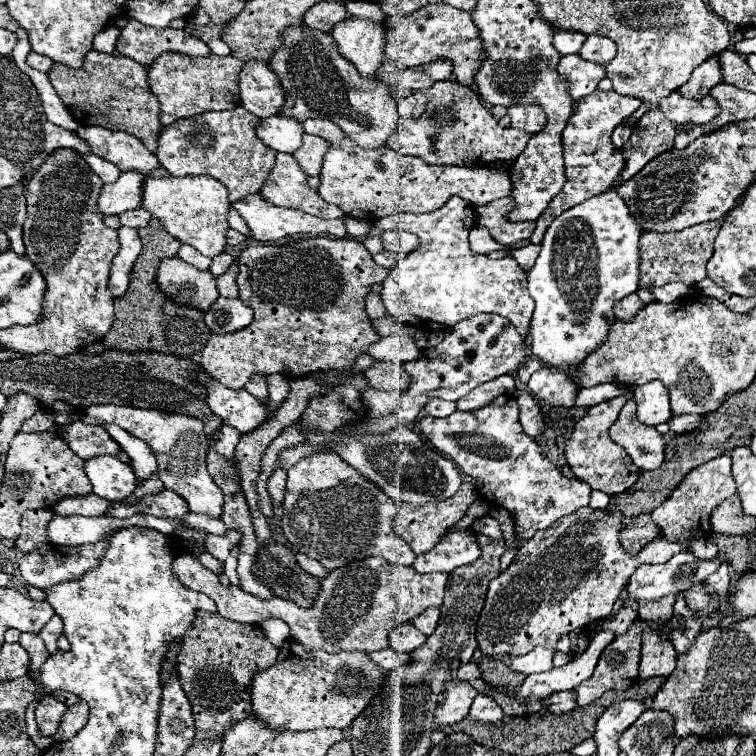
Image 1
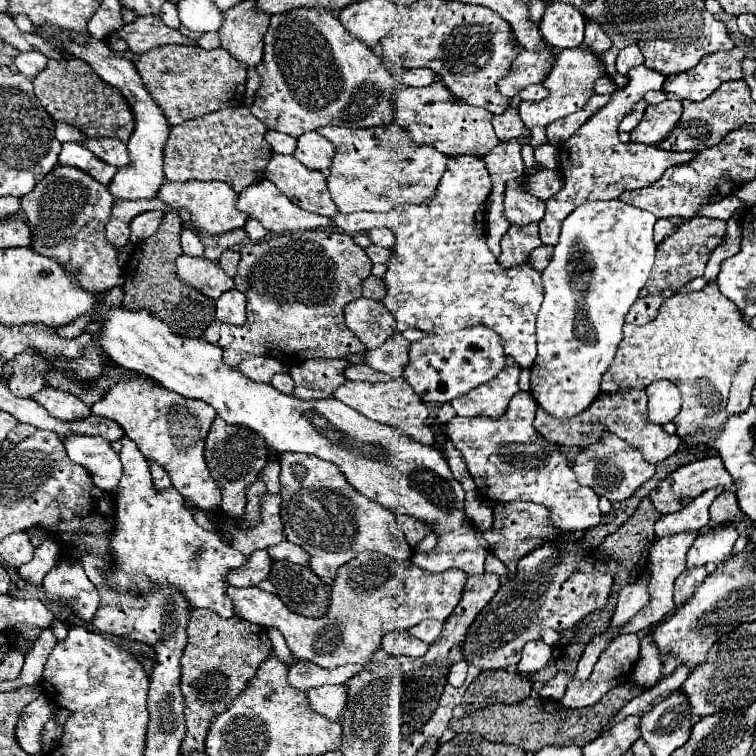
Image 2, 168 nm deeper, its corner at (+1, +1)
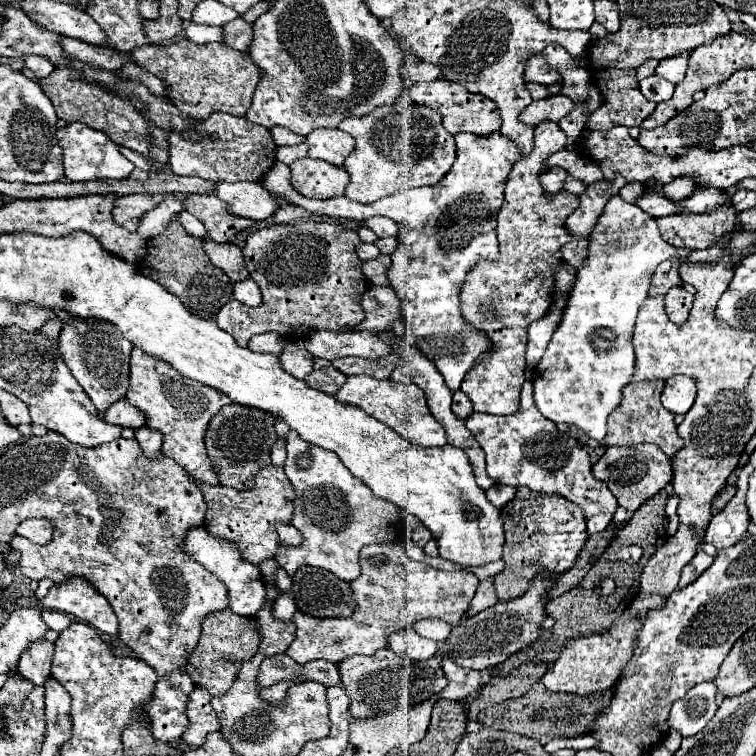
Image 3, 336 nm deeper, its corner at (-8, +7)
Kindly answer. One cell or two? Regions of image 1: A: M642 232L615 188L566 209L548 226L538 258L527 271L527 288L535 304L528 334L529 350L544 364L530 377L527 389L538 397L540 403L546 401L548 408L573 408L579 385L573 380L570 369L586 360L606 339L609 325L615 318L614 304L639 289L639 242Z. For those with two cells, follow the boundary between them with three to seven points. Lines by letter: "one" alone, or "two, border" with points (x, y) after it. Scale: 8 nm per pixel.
A: one

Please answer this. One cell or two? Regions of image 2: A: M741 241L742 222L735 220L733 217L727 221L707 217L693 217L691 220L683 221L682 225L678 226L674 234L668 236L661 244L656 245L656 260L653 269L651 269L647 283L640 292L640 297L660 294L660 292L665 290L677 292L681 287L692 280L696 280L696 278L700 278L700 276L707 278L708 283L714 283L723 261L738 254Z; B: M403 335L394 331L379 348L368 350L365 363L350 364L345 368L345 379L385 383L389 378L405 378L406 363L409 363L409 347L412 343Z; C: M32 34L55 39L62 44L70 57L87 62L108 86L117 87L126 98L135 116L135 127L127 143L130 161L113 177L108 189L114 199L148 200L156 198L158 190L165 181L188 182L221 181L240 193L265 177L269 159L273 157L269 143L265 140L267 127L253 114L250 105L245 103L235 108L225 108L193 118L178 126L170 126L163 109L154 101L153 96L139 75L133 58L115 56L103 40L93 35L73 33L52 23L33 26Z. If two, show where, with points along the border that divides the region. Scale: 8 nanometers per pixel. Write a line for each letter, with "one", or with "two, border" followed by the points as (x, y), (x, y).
A: two, border (726, 221), (725, 238), (709, 256), (708, 262), (704, 267), (704, 275)
B: two, border (365, 363), (374, 369), (384, 372), (389, 377)
C: two, border (171, 127), (163, 147), (163, 174), (166, 180)

